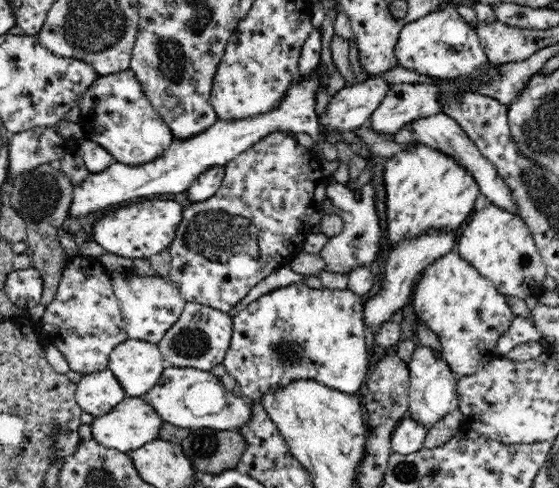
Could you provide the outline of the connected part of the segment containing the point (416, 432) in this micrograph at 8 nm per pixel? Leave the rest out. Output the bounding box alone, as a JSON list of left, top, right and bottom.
[390,416,428,455]

